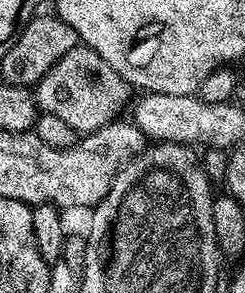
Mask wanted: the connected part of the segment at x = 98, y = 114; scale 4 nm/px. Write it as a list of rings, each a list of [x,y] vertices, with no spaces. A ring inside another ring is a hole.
[[[80,44],[39,80],[36,101],[41,113],[60,116],[60,120],[85,136],[115,121],[126,101],[127,104],[131,101],[130,93],[132,90],[127,82],[96,51]]]

